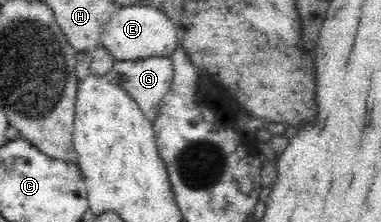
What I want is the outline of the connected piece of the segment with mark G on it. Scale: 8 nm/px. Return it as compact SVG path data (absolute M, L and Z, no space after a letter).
M171 55L150 56L135 60L116 60L107 78L121 86L139 103L151 122L159 112L163 97L173 84Z

